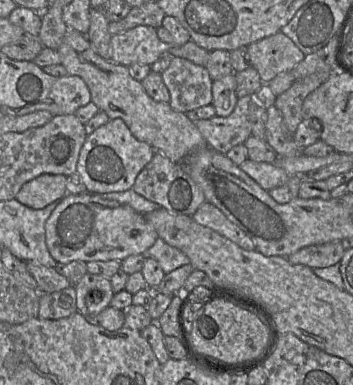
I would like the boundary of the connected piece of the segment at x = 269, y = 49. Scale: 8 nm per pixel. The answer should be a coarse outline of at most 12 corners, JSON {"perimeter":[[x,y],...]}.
{"perimeter":[[281,31],[247,46],[262,83],[305,54]]}

